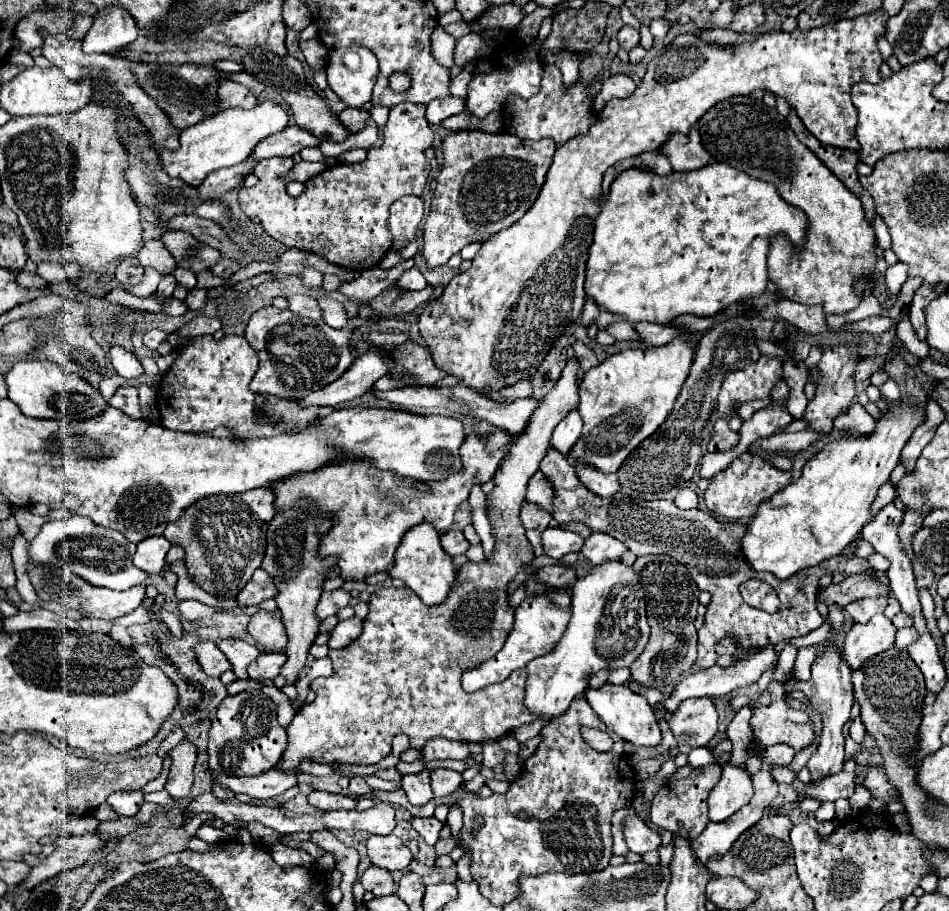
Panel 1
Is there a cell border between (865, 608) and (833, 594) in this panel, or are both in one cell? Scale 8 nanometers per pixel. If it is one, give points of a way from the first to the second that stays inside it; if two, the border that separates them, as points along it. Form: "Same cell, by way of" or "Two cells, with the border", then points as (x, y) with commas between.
Two cells, with the border (844, 609), (846, 608), (846, 605), (853, 603), (855, 600), (860, 600), (866, 597), (885, 596)

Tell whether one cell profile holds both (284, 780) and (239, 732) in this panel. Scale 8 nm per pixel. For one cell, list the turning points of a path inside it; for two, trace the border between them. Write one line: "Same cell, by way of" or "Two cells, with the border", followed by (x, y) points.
Two cells, with the border (211, 772), (223, 773), (226, 775), (230, 774), (235, 776), (258, 776), (263, 775), (264, 773), (267, 773), (268, 771), (277, 768)

